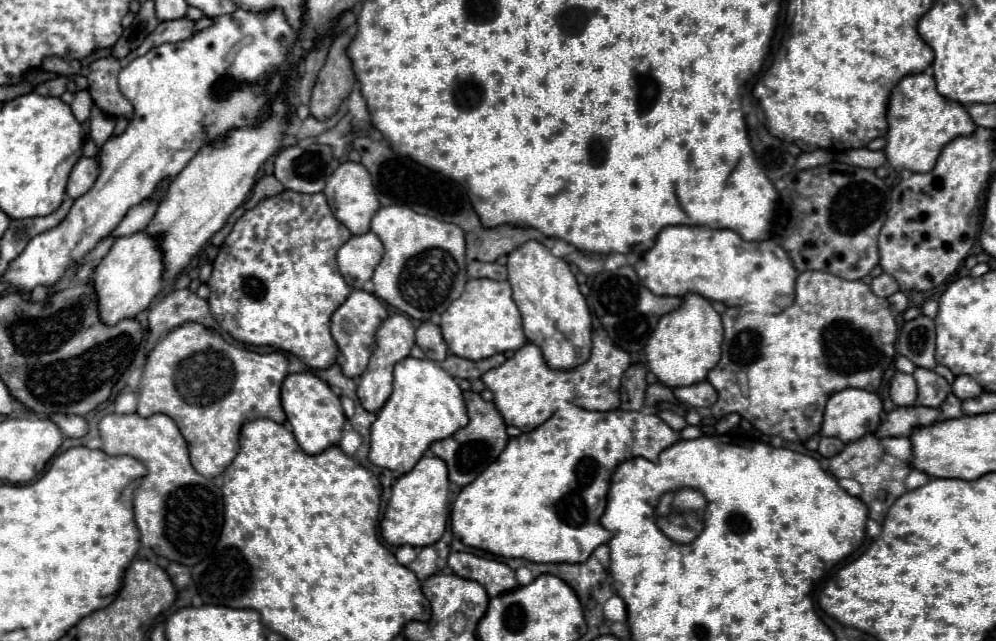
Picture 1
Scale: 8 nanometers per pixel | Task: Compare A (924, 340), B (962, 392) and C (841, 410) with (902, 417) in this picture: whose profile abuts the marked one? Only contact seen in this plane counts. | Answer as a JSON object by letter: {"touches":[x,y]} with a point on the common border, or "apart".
{"A":"apart","B":"apart","C":{"touches":[878,425]}}

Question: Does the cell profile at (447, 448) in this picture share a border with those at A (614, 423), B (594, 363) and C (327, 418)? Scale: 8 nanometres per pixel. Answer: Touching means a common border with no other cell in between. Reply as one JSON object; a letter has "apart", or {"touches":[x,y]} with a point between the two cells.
{"A":{"touches":[487,466]},"B":{"touches":[499,413]},"C":"apart"}

